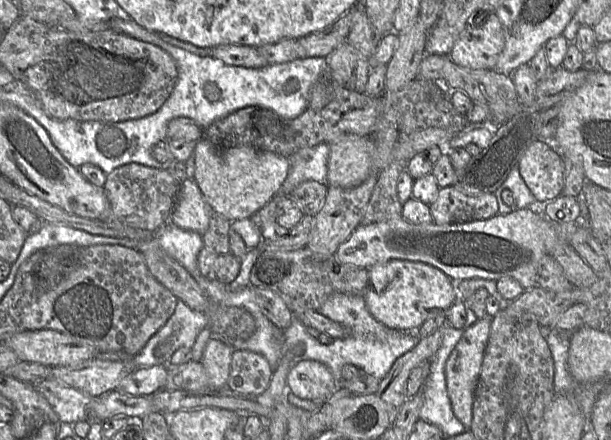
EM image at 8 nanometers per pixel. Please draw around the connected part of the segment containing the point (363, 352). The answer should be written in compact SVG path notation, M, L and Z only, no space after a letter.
M333 293L317 310L325 317L343 325L349 332L345 338L334 339L331 344L324 345L318 338L308 333L308 328L294 316L290 326L284 330L285 349L291 350L299 343L305 345L305 352L301 356L294 356L294 364L304 360L316 360L325 364L331 371L335 382L342 384L341 370L345 364L353 364L370 375L382 380L390 371L394 362L403 354L410 351L418 342L417 331L404 332L391 329L369 312L364 297L361 294Z

